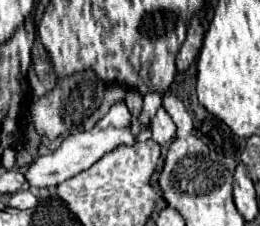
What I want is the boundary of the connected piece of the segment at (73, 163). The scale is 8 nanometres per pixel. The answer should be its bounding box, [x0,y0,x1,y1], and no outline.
[24,102,136,188]

